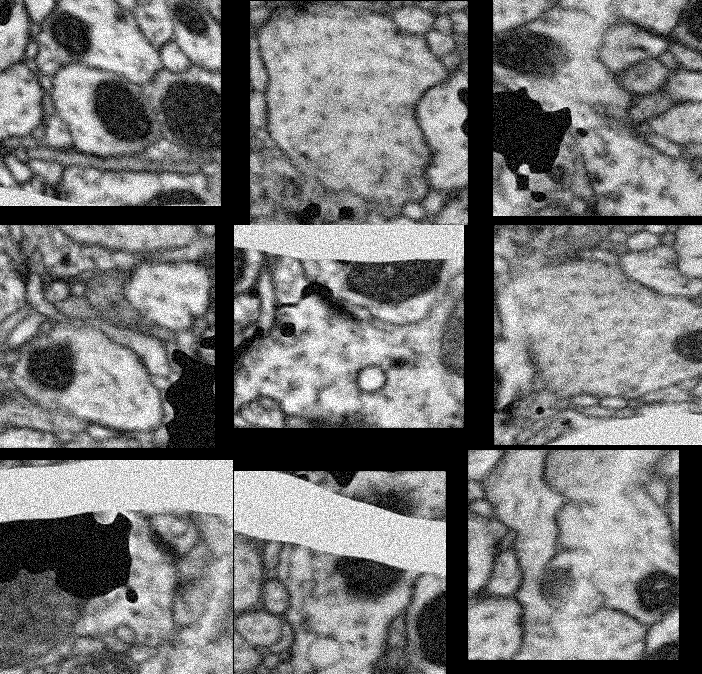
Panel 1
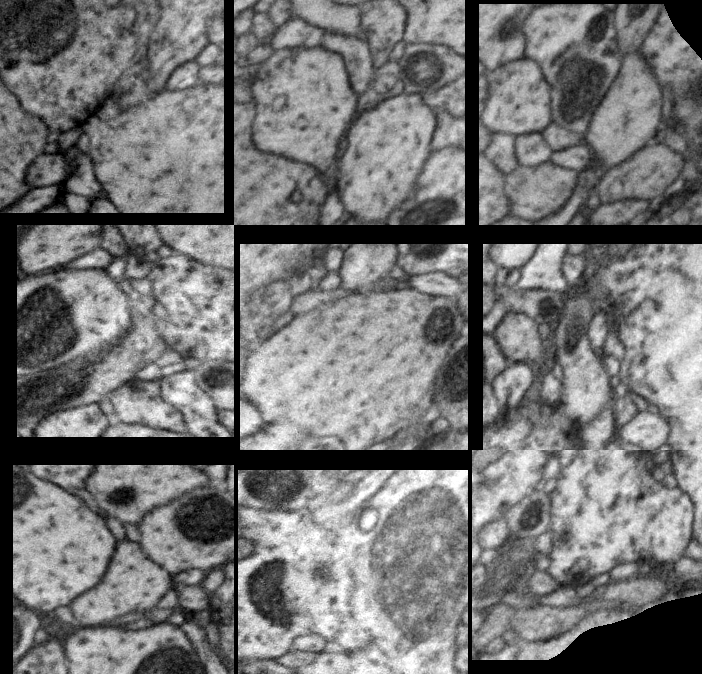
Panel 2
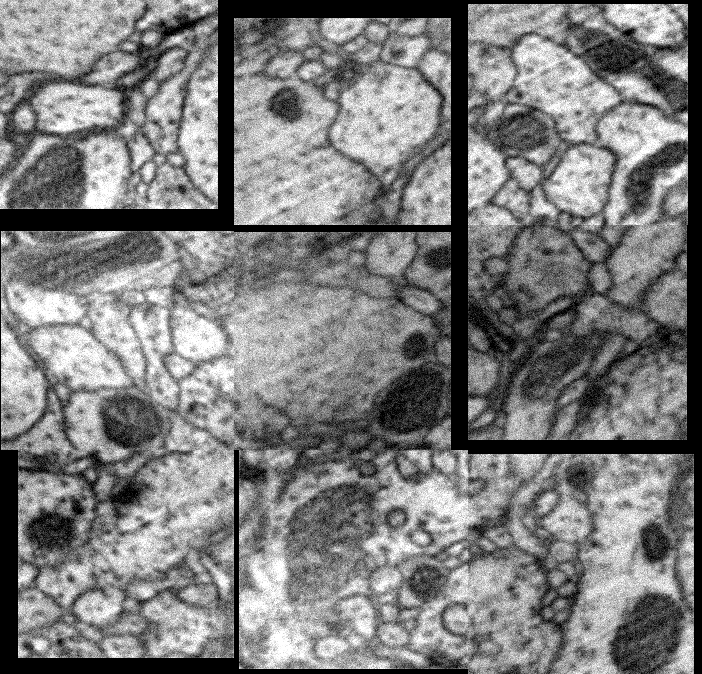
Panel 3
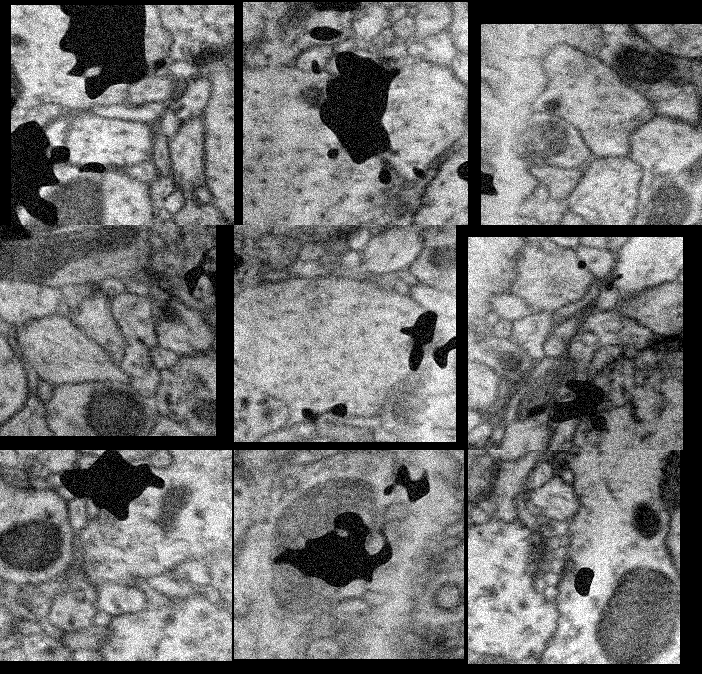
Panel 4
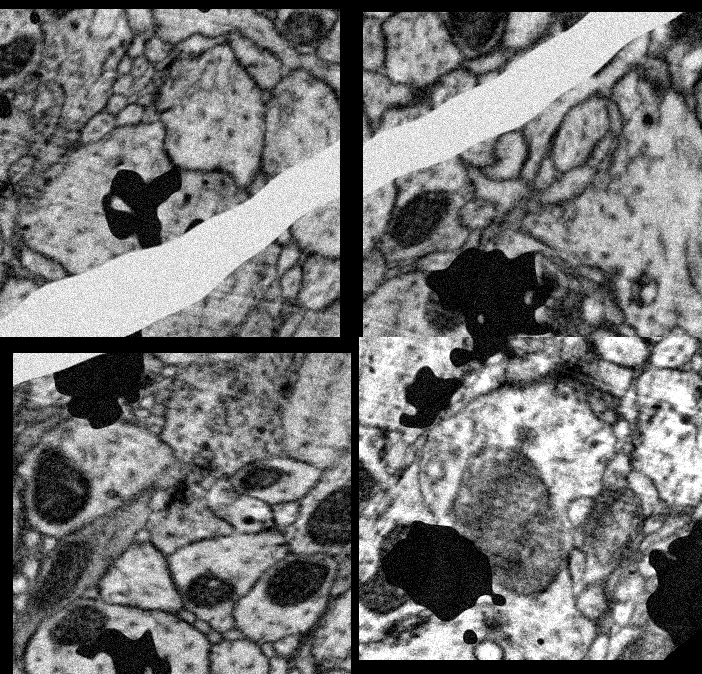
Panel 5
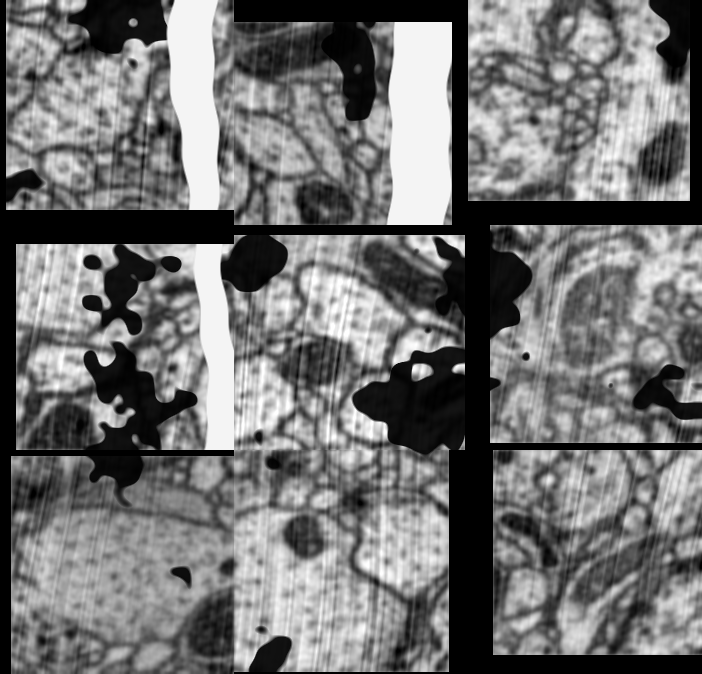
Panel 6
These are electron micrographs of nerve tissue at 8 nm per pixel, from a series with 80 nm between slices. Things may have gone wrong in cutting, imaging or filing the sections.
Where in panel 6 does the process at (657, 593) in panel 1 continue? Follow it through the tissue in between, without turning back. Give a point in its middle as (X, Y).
(341, 308)

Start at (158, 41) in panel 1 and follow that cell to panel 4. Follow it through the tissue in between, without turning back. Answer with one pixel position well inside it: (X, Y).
(131, 311)

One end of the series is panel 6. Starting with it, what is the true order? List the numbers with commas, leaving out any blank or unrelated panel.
6, 3, 4, 2, 5, 1

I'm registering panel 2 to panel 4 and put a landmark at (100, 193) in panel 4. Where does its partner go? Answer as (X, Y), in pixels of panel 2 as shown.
(66, 289)

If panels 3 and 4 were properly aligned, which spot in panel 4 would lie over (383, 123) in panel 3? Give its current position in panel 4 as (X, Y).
(408, 117)

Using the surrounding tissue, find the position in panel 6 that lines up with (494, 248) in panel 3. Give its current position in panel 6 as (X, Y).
(549, 462)

